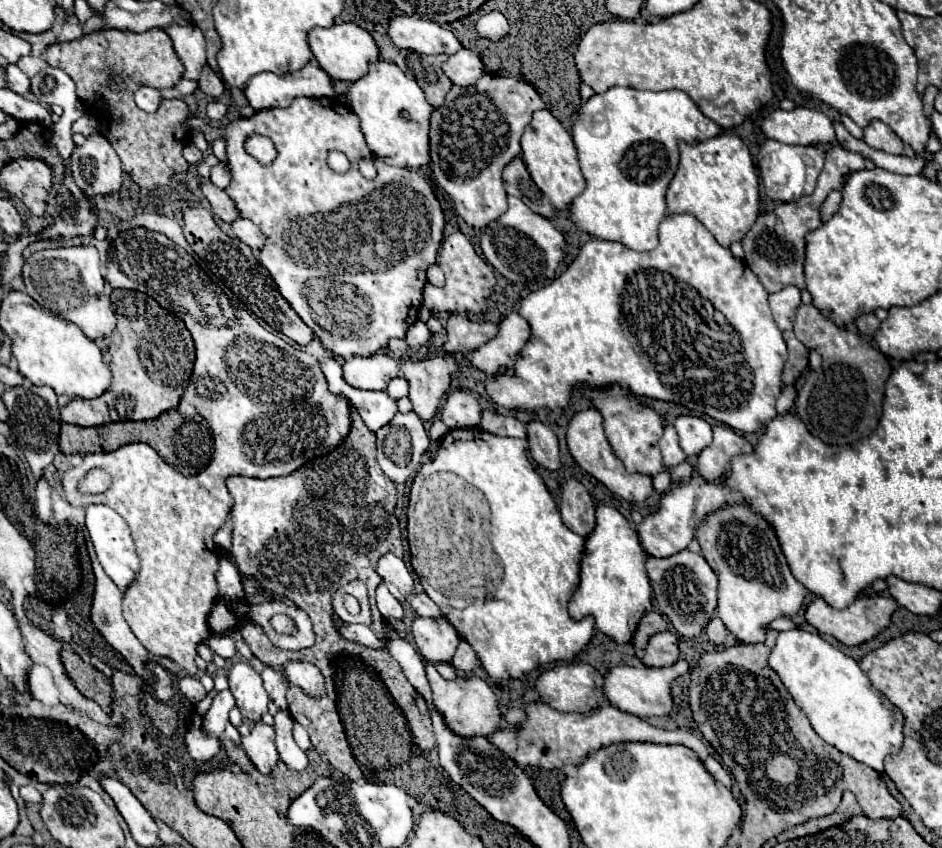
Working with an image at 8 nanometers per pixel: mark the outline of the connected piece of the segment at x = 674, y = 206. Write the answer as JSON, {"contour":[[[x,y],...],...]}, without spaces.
{"contour":[[[720,134],[698,144],[682,142],[680,164],[666,192],[666,202],[674,214],[694,214],[722,246],[742,240],[754,224],[760,206],[758,174],[744,140],[736,134]]]}

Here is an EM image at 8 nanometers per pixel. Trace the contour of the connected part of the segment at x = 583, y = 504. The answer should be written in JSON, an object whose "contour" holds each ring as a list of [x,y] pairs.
{"contour":[[[566,480],[562,488],[562,502],[560,502],[562,522],[576,534],[588,536],[596,526],[596,506],[588,494],[588,490],[576,480]]]}

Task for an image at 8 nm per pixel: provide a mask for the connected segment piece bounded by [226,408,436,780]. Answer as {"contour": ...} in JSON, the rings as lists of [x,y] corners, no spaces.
{"contour":[[[354,408],[350,410],[350,436],[334,452],[316,458],[310,464],[304,464],[300,470],[284,478],[260,480],[246,476],[230,476],[226,478],[226,486],[230,496],[234,498],[234,506],[230,510],[232,546],[228,552],[232,554],[238,572],[246,578],[256,580],[260,592],[264,592],[246,596],[244,602],[260,604],[274,600],[274,596],[284,596],[292,600],[300,610],[304,610],[310,616],[316,642],[314,646],[304,650],[282,650],[274,646],[264,634],[264,630],[250,618],[240,620],[240,632],[246,644],[250,646],[252,654],[274,670],[282,670],[290,660],[310,662],[318,666],[326,680],[324,696],[314,698],[308,696],[304,690],[288,690],[286,698],[290,704],[290,714],[308,730],[312,746],[328,758],[332,768],[340,770],[350,780],[360,780],[362,770],[358,768],[350,752],[350,744],[346,740],[340,716],[336,712],[336,692],[332,680],[334,670],[330,666],[332,656],[340,652],[354,654],[380,674],[392,698],[408,718],[408,728],[412,730],[420,750],[434,750],[436,740],[432,734],[432,722],[426,702],[406,680],[394,656],[388,650],[376,650],[346,640],[340,634],[340,622],[332,618],[332,598],[340,586],[346,586],[350,580],[360,578],[368,586],[370,602],[374,604],[374,590],[382,582],[374,570],[378,558],[386,552],[392,552],[400,558],[404,554],[398,518],[394,516],[396,486],[382,472],[382,468],[378,468],[374,432],[366,428],[366,424],[362,424]]]}

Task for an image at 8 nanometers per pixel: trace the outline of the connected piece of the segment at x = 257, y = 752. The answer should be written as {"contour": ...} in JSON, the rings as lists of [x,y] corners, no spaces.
{"contour":[[[256,722],[250,736],[242,738],[242,748],[246,750],[248,758],[262,774],[270,774],[278,762],[278,750],[274,744],[274,728],[262,722]]]}

